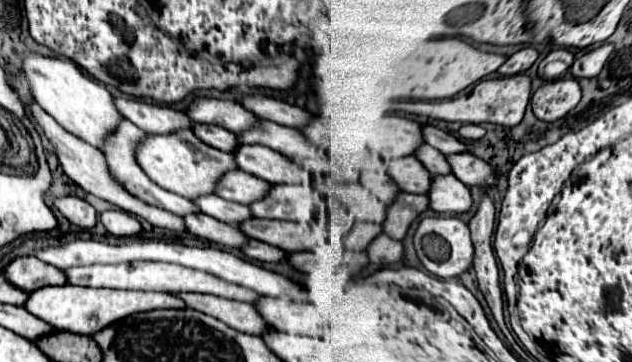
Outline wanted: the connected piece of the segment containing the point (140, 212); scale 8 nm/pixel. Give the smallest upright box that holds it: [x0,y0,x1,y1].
[29,103,185,231]

